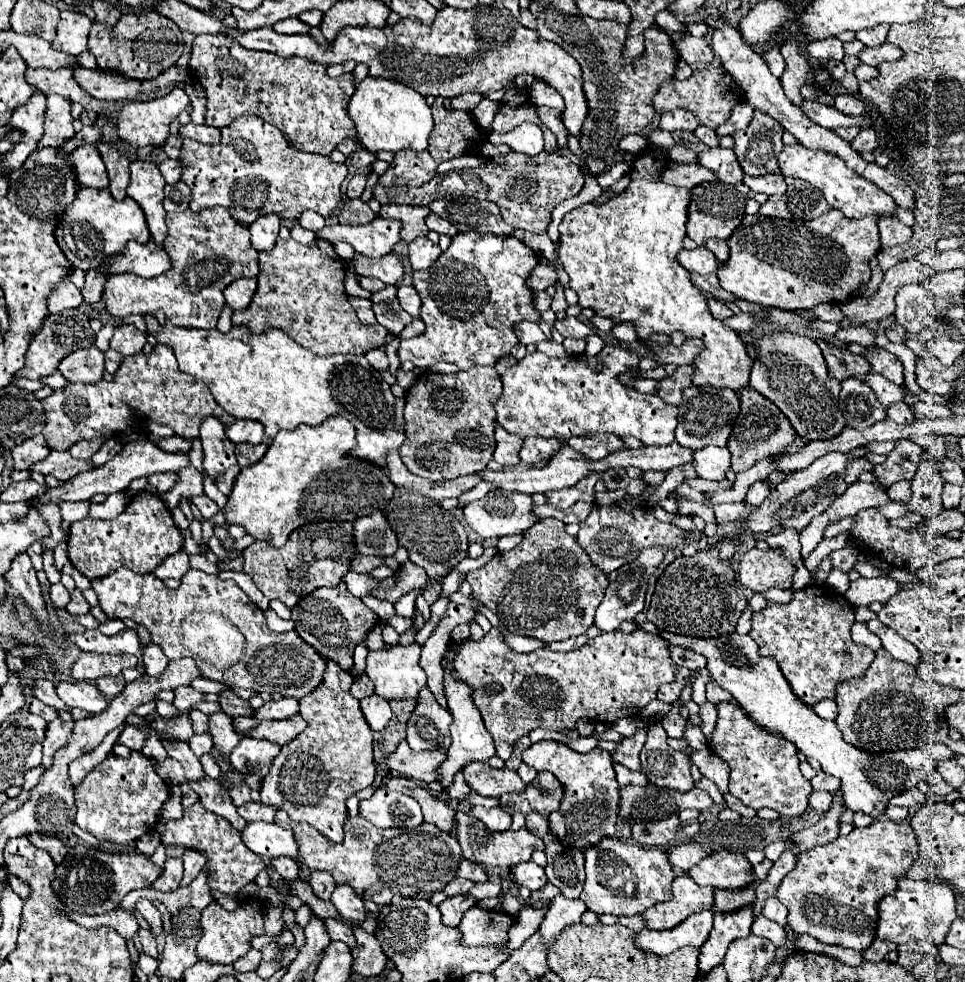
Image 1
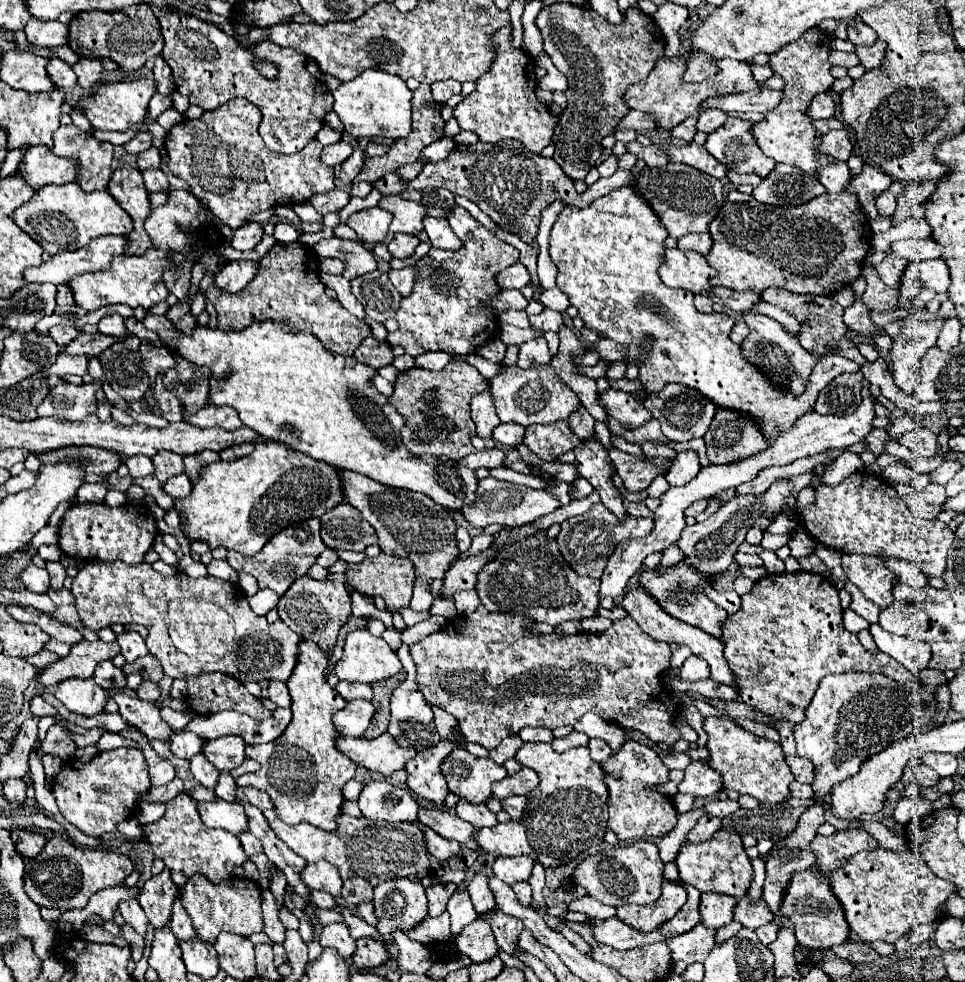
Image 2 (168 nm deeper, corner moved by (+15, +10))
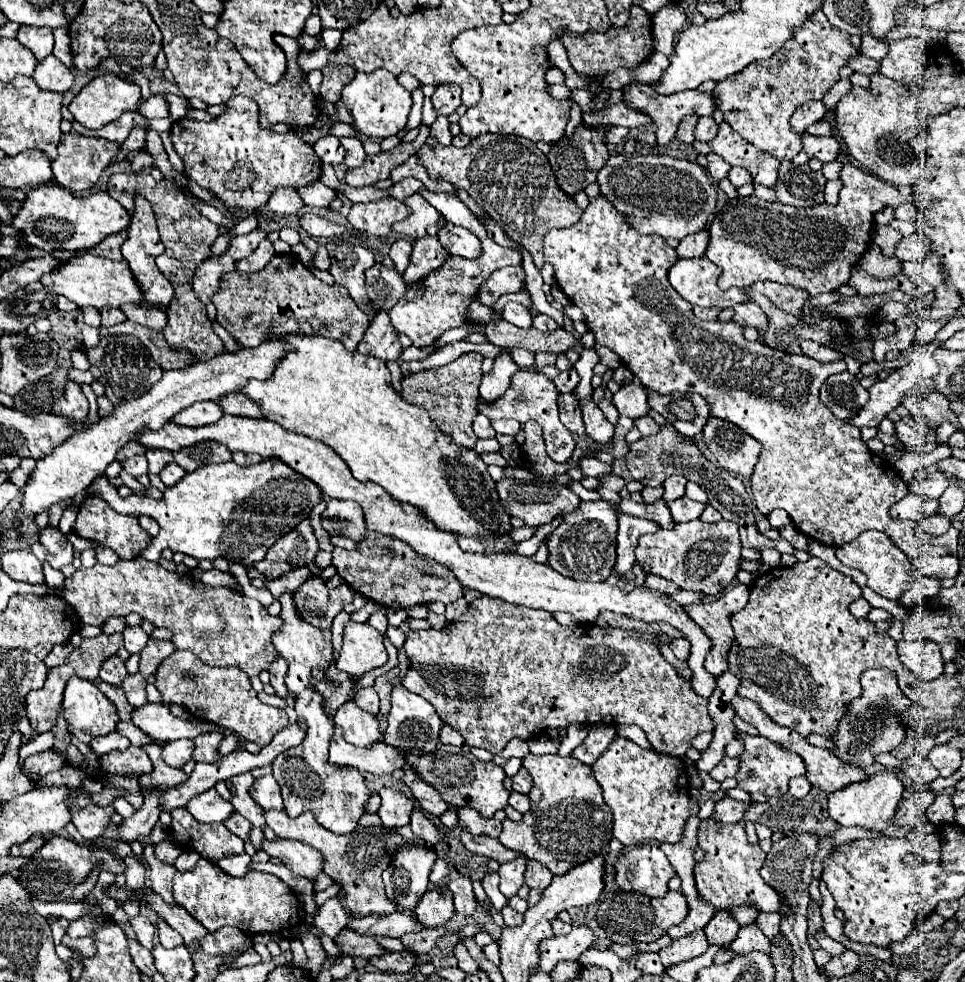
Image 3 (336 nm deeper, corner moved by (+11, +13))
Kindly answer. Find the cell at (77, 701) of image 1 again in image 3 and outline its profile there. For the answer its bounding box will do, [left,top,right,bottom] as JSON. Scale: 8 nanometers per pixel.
[62,677,120,743]

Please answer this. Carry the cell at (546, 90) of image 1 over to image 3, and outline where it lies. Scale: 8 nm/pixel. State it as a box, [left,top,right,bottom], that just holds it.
[561,102,582,139]

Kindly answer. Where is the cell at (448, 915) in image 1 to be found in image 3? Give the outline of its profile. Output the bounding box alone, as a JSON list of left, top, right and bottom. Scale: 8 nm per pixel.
[414,887,454,929]

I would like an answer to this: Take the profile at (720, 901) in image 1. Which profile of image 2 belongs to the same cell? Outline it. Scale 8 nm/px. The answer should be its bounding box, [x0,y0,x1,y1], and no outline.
[700,892,736,928]

